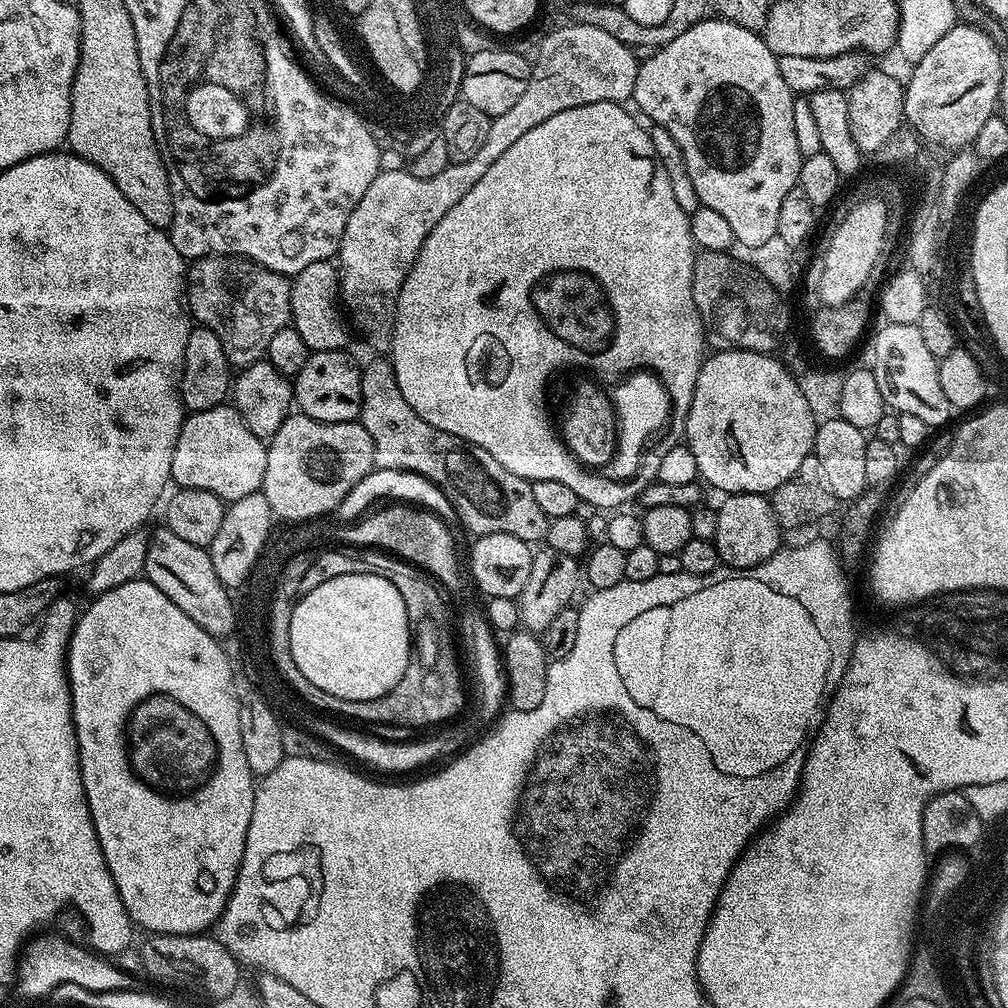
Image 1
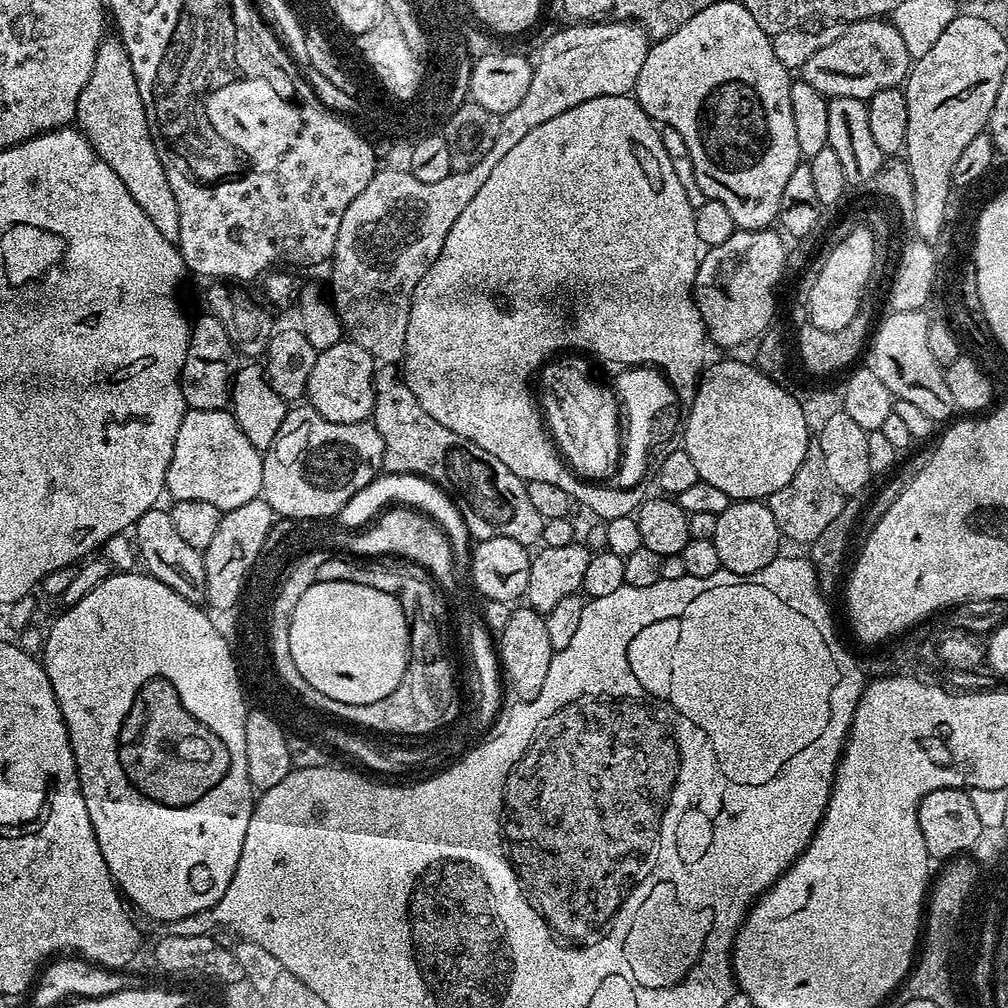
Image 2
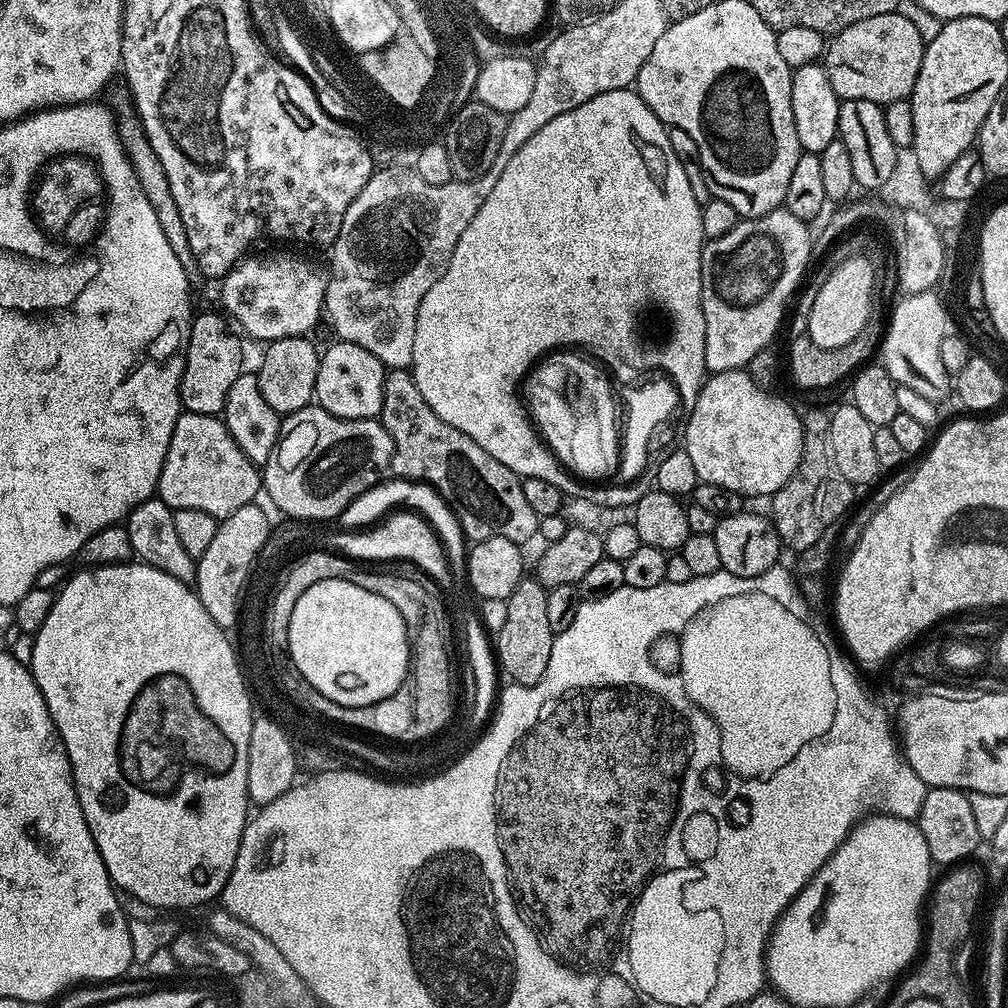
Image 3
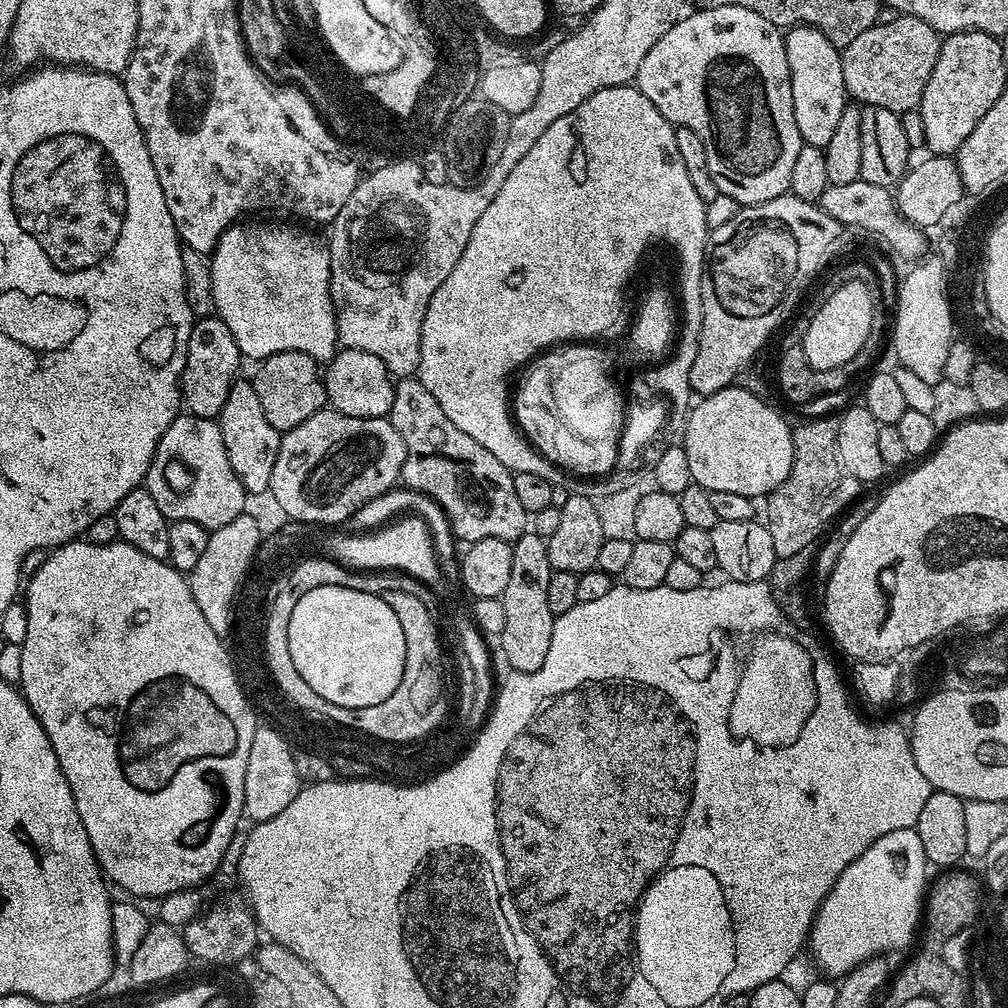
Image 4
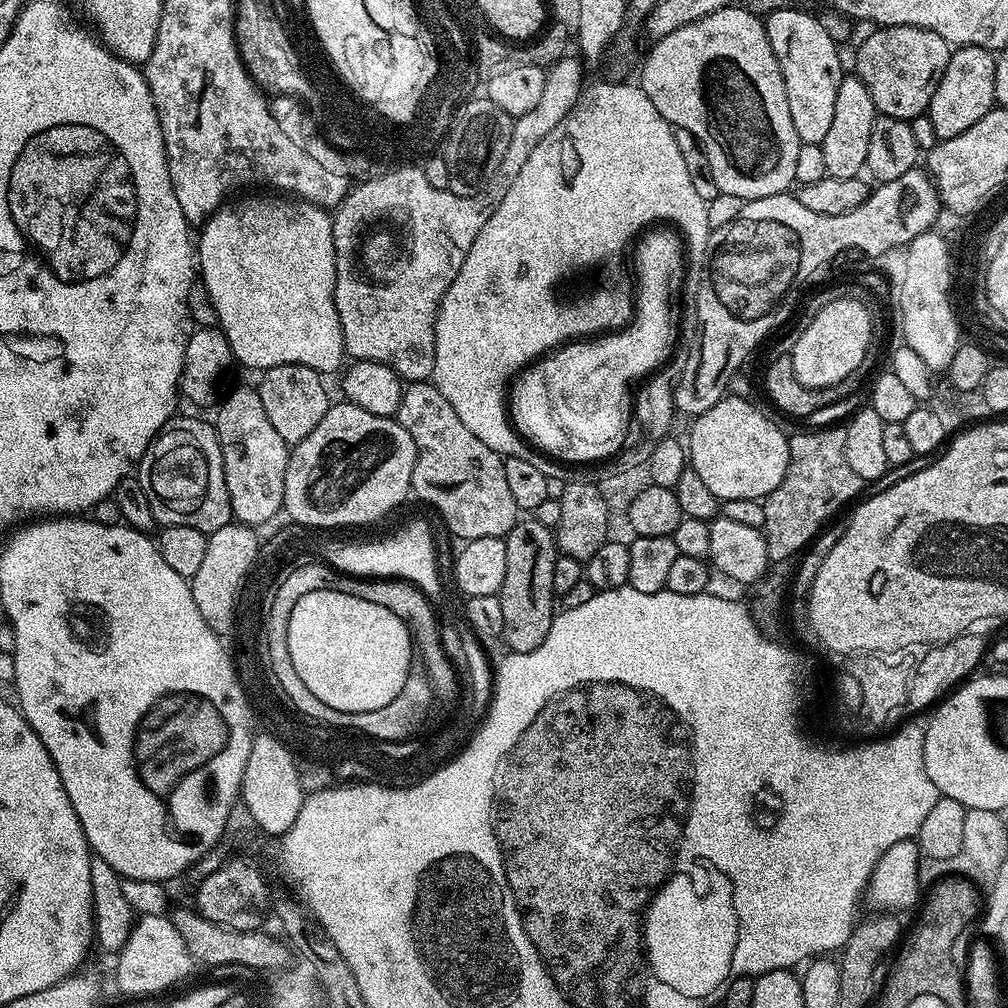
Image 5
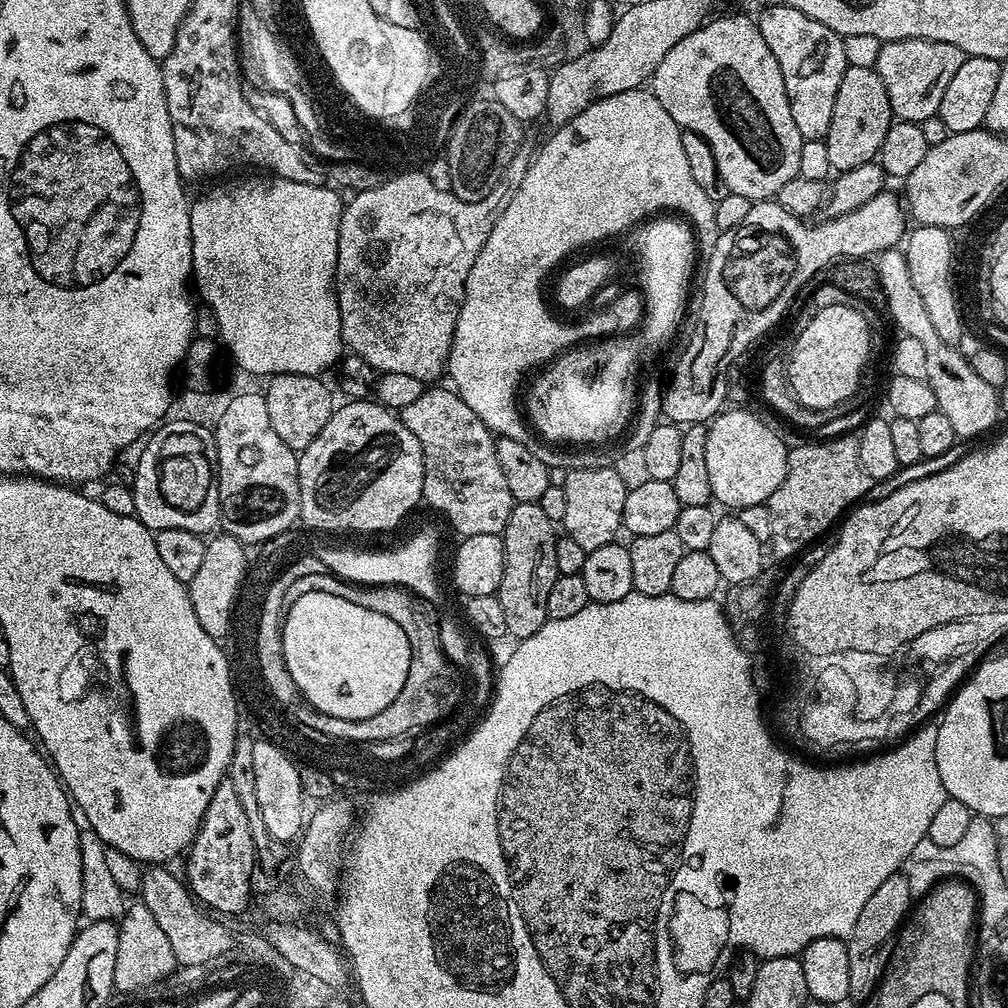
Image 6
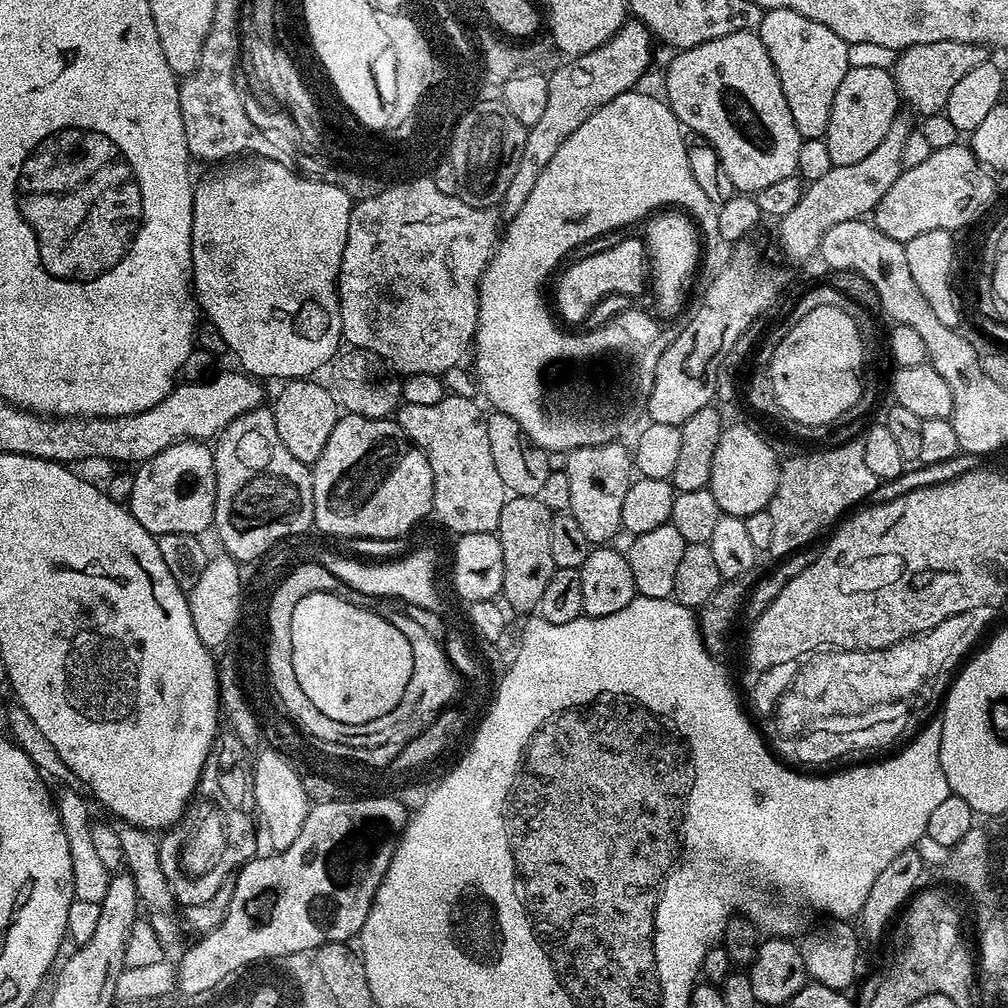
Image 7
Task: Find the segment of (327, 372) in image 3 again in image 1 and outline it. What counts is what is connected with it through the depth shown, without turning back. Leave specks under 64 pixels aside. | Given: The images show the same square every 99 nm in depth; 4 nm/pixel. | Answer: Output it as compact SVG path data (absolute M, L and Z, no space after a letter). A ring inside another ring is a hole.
M347 351L336 352L312 352L308 357L306 366L294 377L294 404L303 415L314 418L318 422L327 424L351 424L360 415L360 403L362 402L362 382L360 374L361 365L355 364Z

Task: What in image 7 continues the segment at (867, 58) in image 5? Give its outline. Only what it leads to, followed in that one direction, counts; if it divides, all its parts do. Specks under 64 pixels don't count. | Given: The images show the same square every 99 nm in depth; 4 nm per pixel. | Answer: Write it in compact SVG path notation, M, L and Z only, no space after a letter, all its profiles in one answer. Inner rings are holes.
M934 42L933 44L919 44L903 49L897 55L896 63L890 71L896 89L900 91L900 99L914 111L920 112L921 117L935 112L943 112L946 102L950 98L950 90L965 74L970 74L974 66L985 63L985 49L978 44L966 42Z

